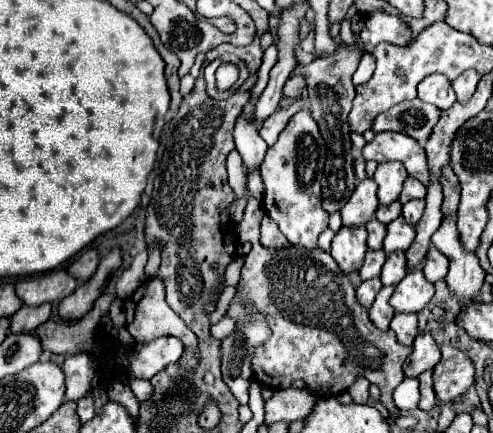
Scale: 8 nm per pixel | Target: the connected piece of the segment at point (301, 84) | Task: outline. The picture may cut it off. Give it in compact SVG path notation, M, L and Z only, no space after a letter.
M294 74L294 76L290 76L288 82L284 84L284 96L288 96L288 98L298 98L304 88L306 88L306 78L304 78L302 74Z

